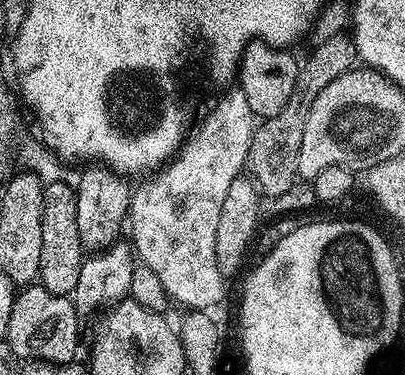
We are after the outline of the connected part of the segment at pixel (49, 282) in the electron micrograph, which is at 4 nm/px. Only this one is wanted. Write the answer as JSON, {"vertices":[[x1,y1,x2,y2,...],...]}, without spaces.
{"vertices":[[65,181,48,182,43,191,41,204,43,215,43,247,39,251,39,284,47,291,60,297,69,297,79,283,79,271,83,260,83,250,79,239,79,219,77,218,77,191]]}

